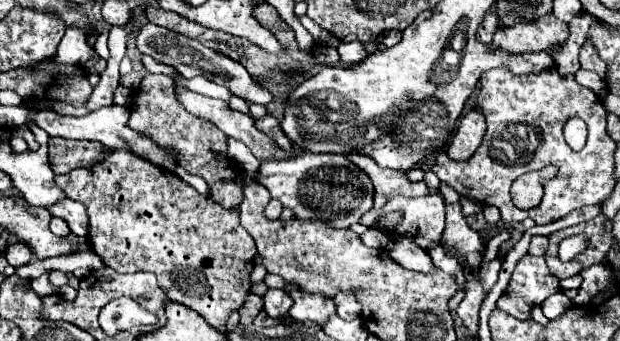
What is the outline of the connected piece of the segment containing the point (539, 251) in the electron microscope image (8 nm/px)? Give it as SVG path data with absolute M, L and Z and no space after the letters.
M533 235L533 237L531 237L531 243L529 243L529 255L543 257L545 251L547 251L547 243L549 243L547 237L543 237L543 235Z

